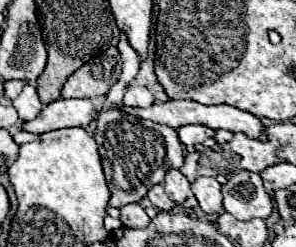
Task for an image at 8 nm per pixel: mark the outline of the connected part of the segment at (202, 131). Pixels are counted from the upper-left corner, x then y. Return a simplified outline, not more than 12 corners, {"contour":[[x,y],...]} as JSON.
{"contour":[[205,125],[177,129],[179,141],[187,147],[213,137]]}

